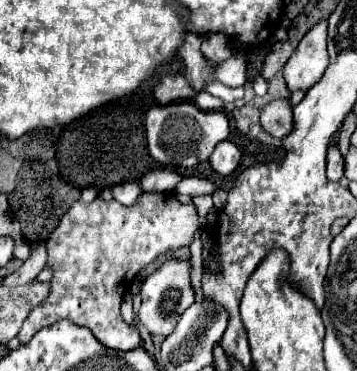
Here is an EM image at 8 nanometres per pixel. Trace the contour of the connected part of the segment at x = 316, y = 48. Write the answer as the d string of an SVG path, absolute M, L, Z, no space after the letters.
M326 21L312 27L284 65L284 81L290 93L306 91L324 73L328 65L326 53Z

